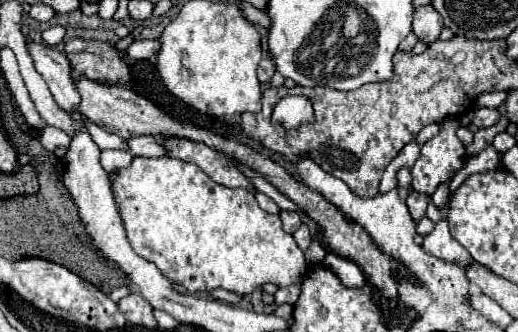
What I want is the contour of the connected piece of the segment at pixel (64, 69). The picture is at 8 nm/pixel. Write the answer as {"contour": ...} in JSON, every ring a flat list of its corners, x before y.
{"contour":[[35,42,29,44,29,54,35,62,37,72,45,78,59,108,63,112,67,112,67,116,71,116,75,122,87,124,89,120,79,112,81,96,75,86,77,78,73,76,73,68,71,68,67,56,57,52,55,48,45,48]]}

